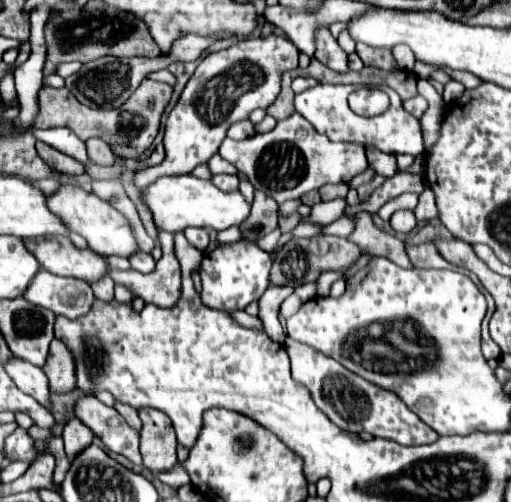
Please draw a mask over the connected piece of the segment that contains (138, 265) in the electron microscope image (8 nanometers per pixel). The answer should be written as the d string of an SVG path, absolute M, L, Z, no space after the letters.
M137 252L137 254L133 254L129 258L129 262L131 262L133 270L143 272L143 274L149 274L149 272L155 270L155 260L153 260L153 256L149 252Z

